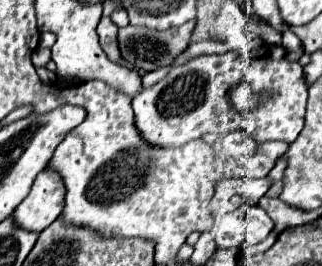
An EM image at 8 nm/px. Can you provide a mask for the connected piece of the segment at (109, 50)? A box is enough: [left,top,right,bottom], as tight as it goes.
[99,16,123,62]

